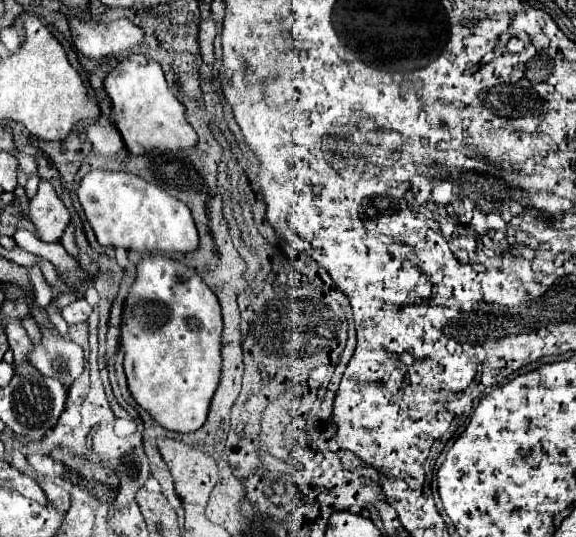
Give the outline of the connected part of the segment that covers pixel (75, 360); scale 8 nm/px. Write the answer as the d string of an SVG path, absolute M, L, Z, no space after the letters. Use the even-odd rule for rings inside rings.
M42 334L42 342L32 346L28 362L44 376L58 378L66 388L84 370L82 348L62 336Z

